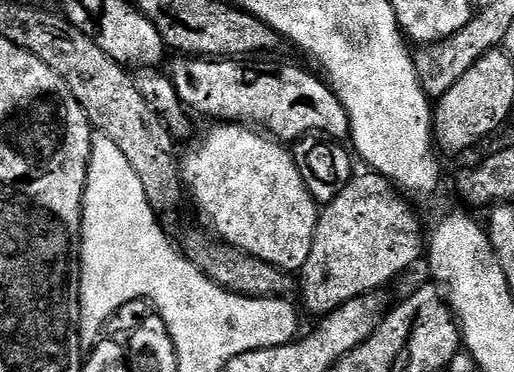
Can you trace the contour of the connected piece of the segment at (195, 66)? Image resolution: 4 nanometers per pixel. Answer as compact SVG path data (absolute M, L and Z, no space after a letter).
M176 57L170 78L185 108L200 115L213 115L216 121L243 121L281 141L295 141L309 133L323 133L337 141L348 135L348 114L323 78L300 67L264 62L268 61Z

